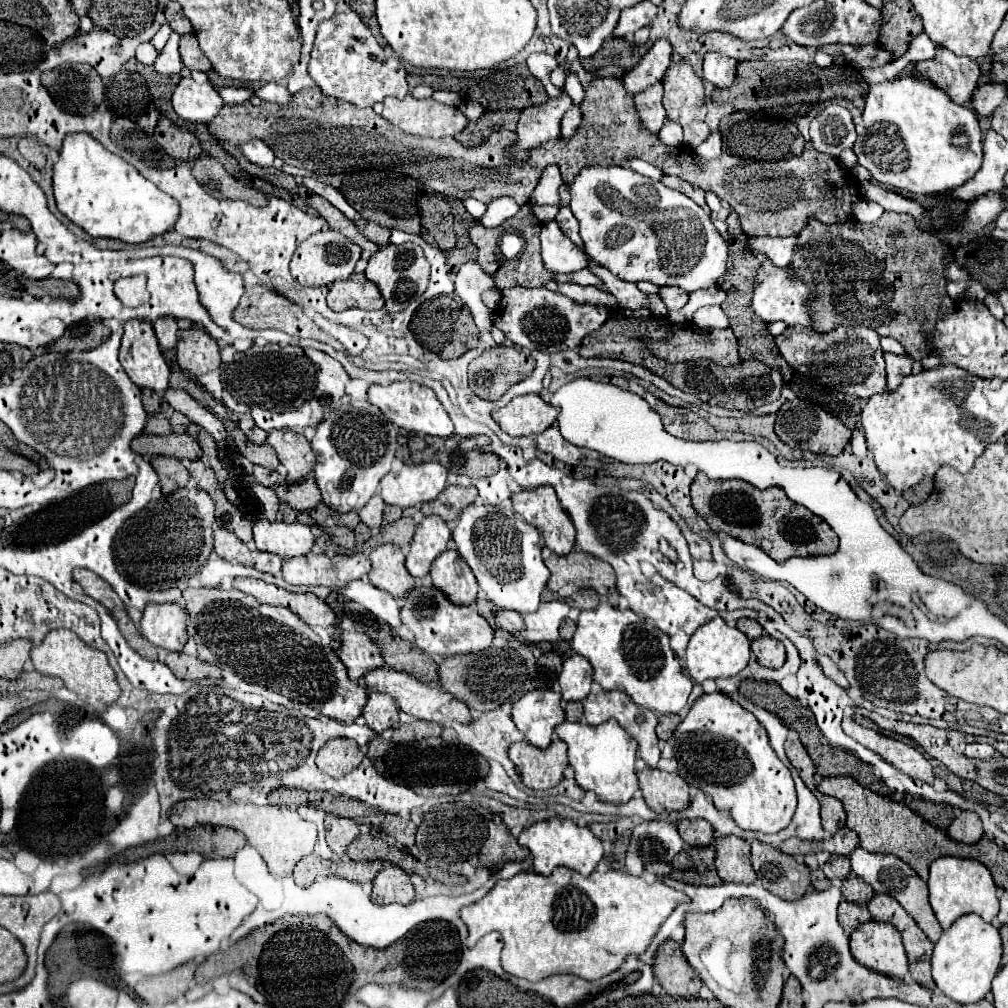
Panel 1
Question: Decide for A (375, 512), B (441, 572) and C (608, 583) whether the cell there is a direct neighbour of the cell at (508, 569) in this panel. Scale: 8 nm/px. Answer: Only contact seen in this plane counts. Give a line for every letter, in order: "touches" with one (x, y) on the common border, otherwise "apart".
A: apart
B: touches (468, 567)
C: touches (548, 571)

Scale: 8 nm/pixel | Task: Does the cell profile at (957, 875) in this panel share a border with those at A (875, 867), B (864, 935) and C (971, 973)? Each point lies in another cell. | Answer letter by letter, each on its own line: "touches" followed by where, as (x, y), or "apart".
A: touches (932, 908)
B: apart
C: touches (967, 913)

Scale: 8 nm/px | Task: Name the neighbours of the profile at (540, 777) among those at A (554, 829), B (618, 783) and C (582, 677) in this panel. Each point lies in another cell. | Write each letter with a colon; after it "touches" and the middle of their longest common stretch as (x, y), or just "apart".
A: apart
B: touches (566, 745)
C: apart

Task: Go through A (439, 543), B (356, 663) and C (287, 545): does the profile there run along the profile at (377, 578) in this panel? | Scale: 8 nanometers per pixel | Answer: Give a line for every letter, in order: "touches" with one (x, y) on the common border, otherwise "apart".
A: touches (406, 567)
B: apart
C: apart

